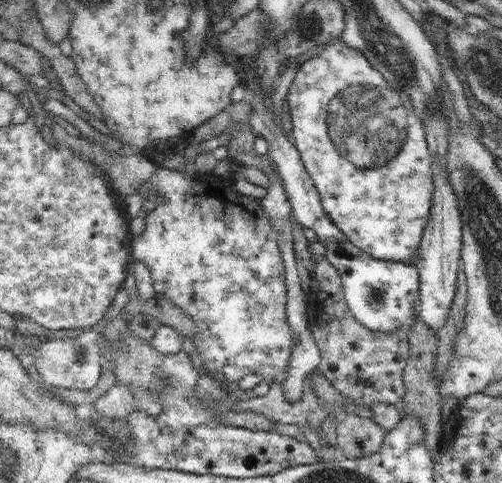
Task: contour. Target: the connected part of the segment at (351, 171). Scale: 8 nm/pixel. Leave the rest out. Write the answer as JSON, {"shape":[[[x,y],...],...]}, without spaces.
{"shape":[[[335,37],[331,43],[327,43],[315,57],[311,57],[309,61],[305,61],[303,65],[299,65],[297,75],[289,87],[289,95],[287,95],[287,103],[289,103],[289,113],[293,119],[293,139],[297,145],[297,151],[301,155],[301,161],[307,169],[307,173],[311,175],[323,209],[331,215],[331,219],[337,223],[337,227],[349,237],[349,241],[357,247],[363,249],[367,255],[375,257],[375,259],[383,259],[383,261],[395,261],[395,263],[405,263],[409,259],[415,261],[415,255],[419,255],[419,247],[421,247],[421,239],[425,235],[425,227],[427,221],[431,217],[431,209],[433,209],[433,157],[429,153],[429,145],[427,145],[427,135],[425,135],[425,125],[423,121],[415,115],[413,107],[409,101],[403,99],[399,89],[393,89],[387,79],[369,65],[367,57],[361,55],[357,49],[351,49],[343,37]]]}

